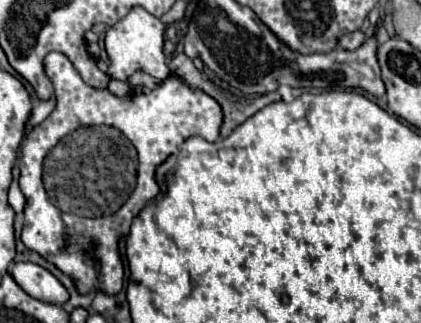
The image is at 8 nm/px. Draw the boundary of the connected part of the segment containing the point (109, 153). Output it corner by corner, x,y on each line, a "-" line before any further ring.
49,53
45,57
45,73
53,81
57,105
23,143
19,159
19,187
25,195
25,225
21,241
27,249
39,253
63,271
81,295
95,289
107,295
117,295
123,289
119,241
129,233
129,227
139,211
159,195
155,169
165,163
189,137
203,137
205,141
215,143
223,121
221,107
203,91
189,89
175,75
161,81
147,95
115,97
107,89
89,87
61,53

